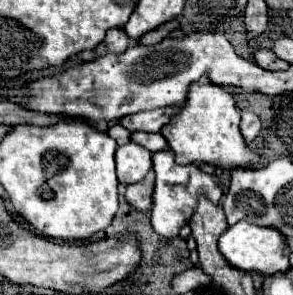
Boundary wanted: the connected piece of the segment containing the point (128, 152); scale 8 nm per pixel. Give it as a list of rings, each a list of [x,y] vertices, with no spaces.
[[[128,142],[116,150],[116,170],[122,184],[140,182],[152,168],[152,152],[136,142]]]

